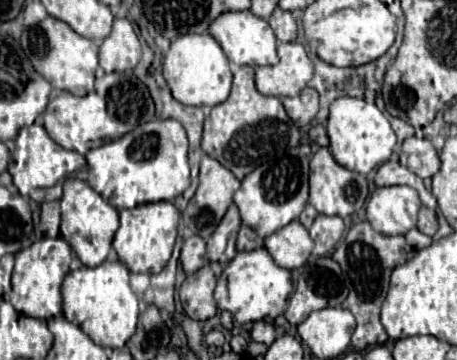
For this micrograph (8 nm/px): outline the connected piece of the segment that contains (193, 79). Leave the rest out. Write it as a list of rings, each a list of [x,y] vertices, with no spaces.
[[[210,33],[184,35],[176,39],[164,57],[164,79],[176,101],[194,107],[204,107],[204,105],[214,107],[226,101],[232,87],[228,57],[224,55],[220,43]]]

